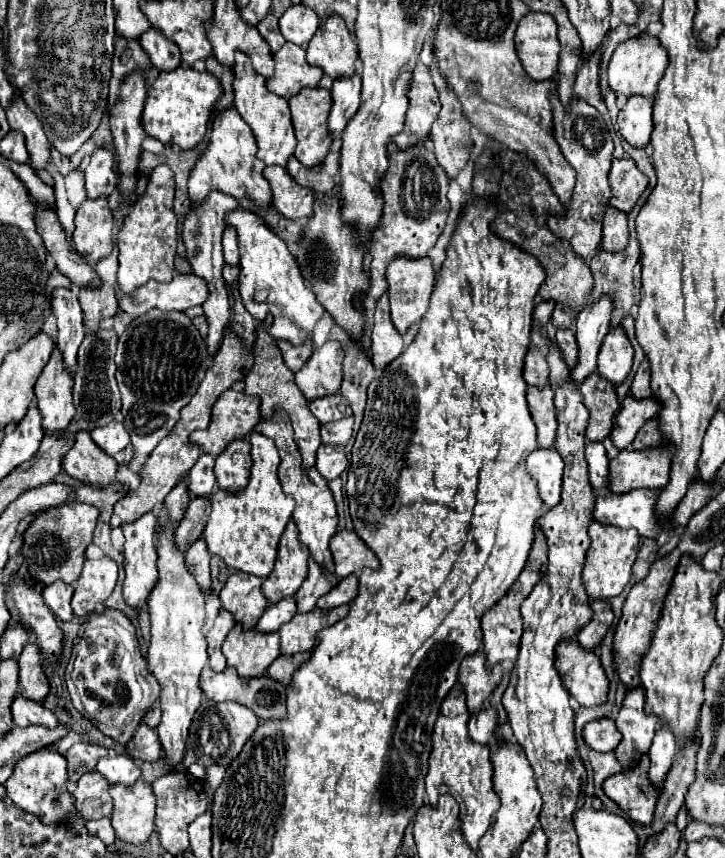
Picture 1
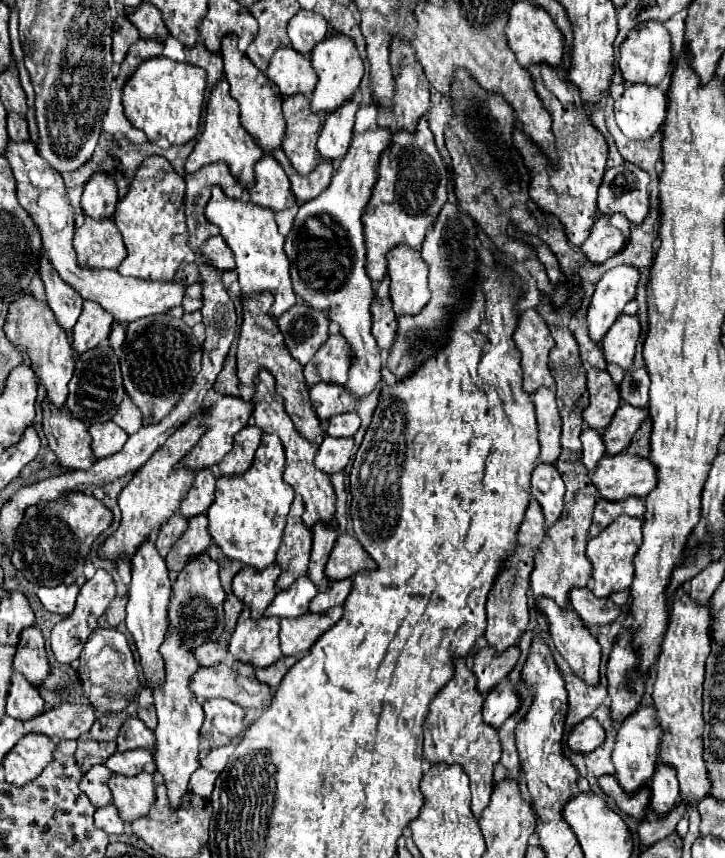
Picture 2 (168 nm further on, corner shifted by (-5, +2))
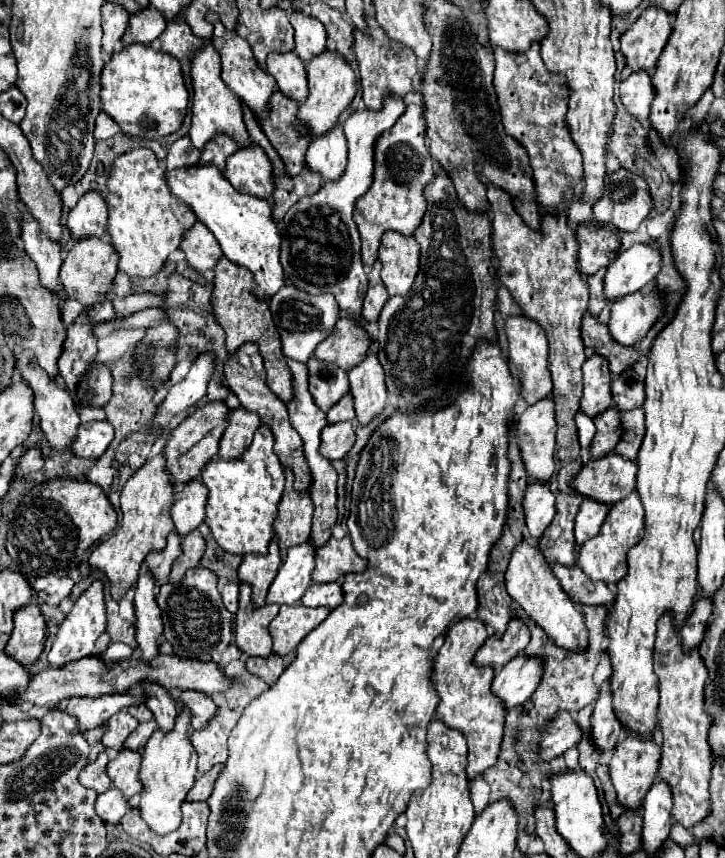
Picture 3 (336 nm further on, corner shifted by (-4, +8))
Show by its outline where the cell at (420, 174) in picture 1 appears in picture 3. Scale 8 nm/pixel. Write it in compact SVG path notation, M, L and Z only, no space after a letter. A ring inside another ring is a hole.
M407 105L399 121L387 133L383 133L383 137L379 137L379 149L375 149L373 185L363 197L359 197L355 205L353 219L361 233L363 263L369 267L375 263L369 273L369 291L363 301L363 319L367 323L379 321L379 313L389 299L387 289L379 277L381 261L377 261L377 249L383 233L399 231L401 235L413 235L413 231L419 227L427 211L425 187L431 181L435 181L435 169L433 169L433 159L429 155L429 147L425 139L427 139L427 121L423 119L423 107Z

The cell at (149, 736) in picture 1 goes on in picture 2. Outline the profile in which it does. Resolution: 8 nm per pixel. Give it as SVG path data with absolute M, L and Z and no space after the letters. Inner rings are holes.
M132 715L122 723L116 743L118 743L118 751L128 751L136 747L154 747L156 739L154 733L138 717Z

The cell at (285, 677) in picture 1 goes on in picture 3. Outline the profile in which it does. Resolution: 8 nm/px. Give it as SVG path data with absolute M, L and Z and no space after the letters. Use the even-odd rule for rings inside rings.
M271 653L269 657L249 657L247 659L247 669L249 673L261 677L263 681L267 681L269 685L273 685L279 675L285 671L285 667L289 665L289 659L293 655L287 655L287 657L281 657L281 655L275 655Z

